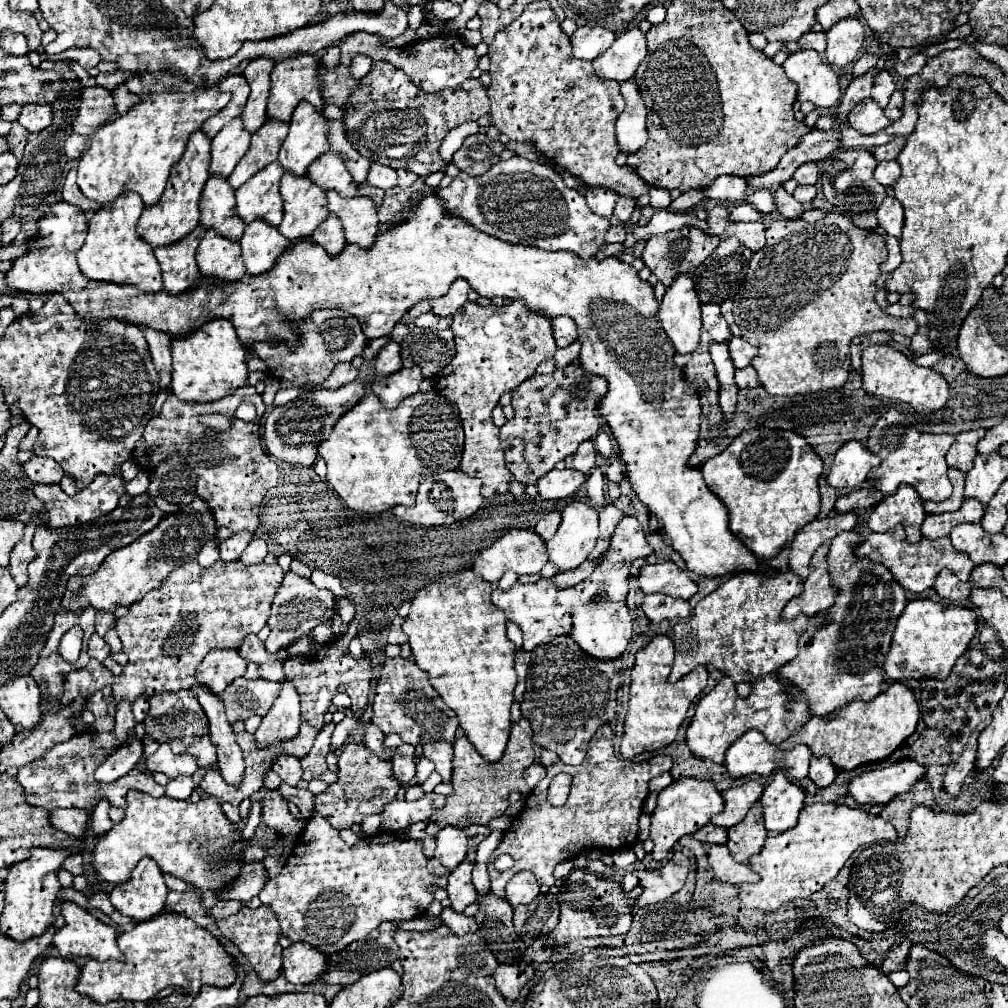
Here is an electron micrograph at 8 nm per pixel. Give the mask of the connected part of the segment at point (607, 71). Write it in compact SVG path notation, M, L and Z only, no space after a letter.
M633 27L619 33L607 53L593 61L593 67L601 79L613 79L619 83L629 81L635 77L635 71L643 61L645 53L645 33L641 33L639 27Z

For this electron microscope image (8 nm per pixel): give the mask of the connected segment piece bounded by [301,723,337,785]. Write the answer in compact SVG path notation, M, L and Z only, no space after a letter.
M333 723L325 725L323 731L319 733L319 737L315 739L311 753L301 759L301 767L303 767L303 781L311 781L311 779L321 779L327 785L337 781L337 775L329 771L326 764L326 755L329 751L329 739L333 733Z

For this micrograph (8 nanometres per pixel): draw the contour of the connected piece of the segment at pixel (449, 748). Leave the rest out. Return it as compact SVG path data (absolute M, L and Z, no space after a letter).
M437 741L423 745L423 755L437 765L437 773L443 777L445 783L451 779L451 759L453 759L453 743Z

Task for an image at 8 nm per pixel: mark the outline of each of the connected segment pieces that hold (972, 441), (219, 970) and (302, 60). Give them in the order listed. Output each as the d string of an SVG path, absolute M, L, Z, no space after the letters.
M985 429L959 433L955 437L955 443L951 445L951 449L947 453L947 465L967 473L973 467L973 459L977 455L977 443L983 437L985 437Z
M161 913L149 921L137 923L133 931L119 935L119 949L127 961L95 961L89 959L81 971L77 991L87 995L95 1003L109 1003L115 999L147 1001L165 987L181 987L191 995L197 995L203 985L229 987L237 971L233 969L233 957L227 955L219 939L207 929L199 927L193 919L179 913Z
M301 55L301 57L283 59L283 61L275 63L275 67L271 71L271 95L269 95L269 103L267 103L267 119L289 121L295 107L301 101L309 101L317 111L321 111L323 97L321 97L321 91L317 89L317 65L319 63L313 55Z

